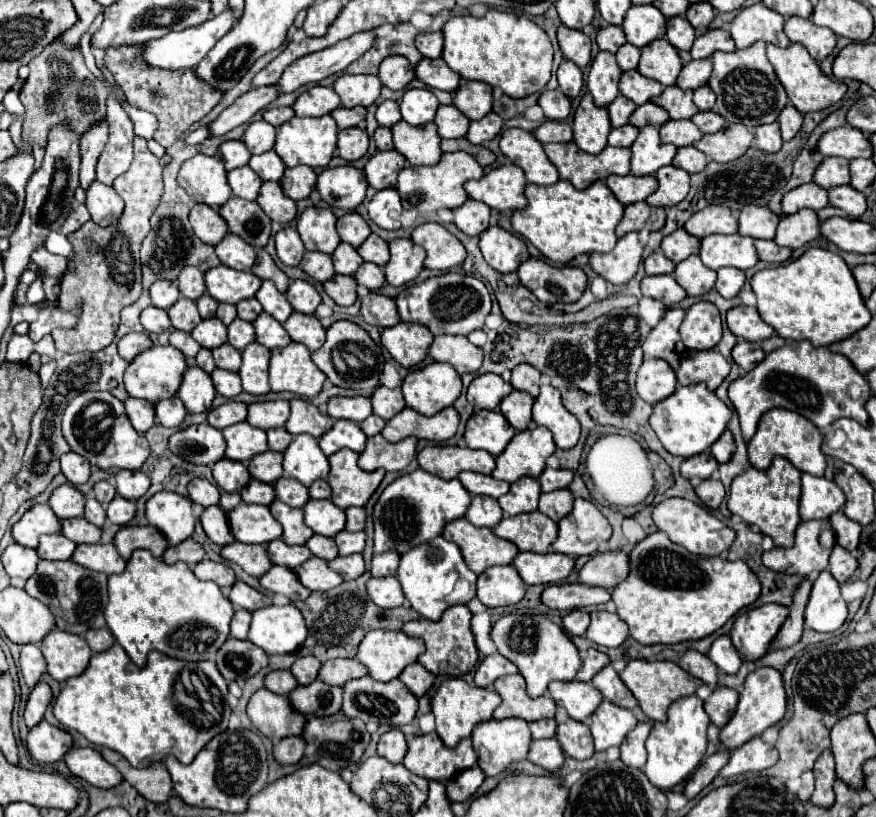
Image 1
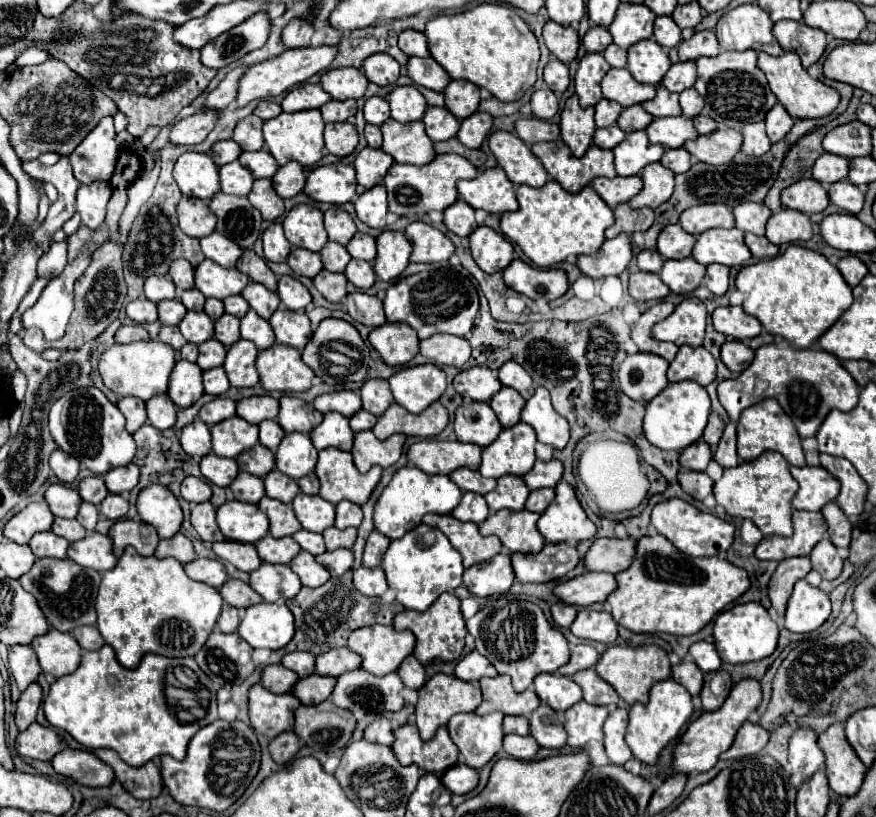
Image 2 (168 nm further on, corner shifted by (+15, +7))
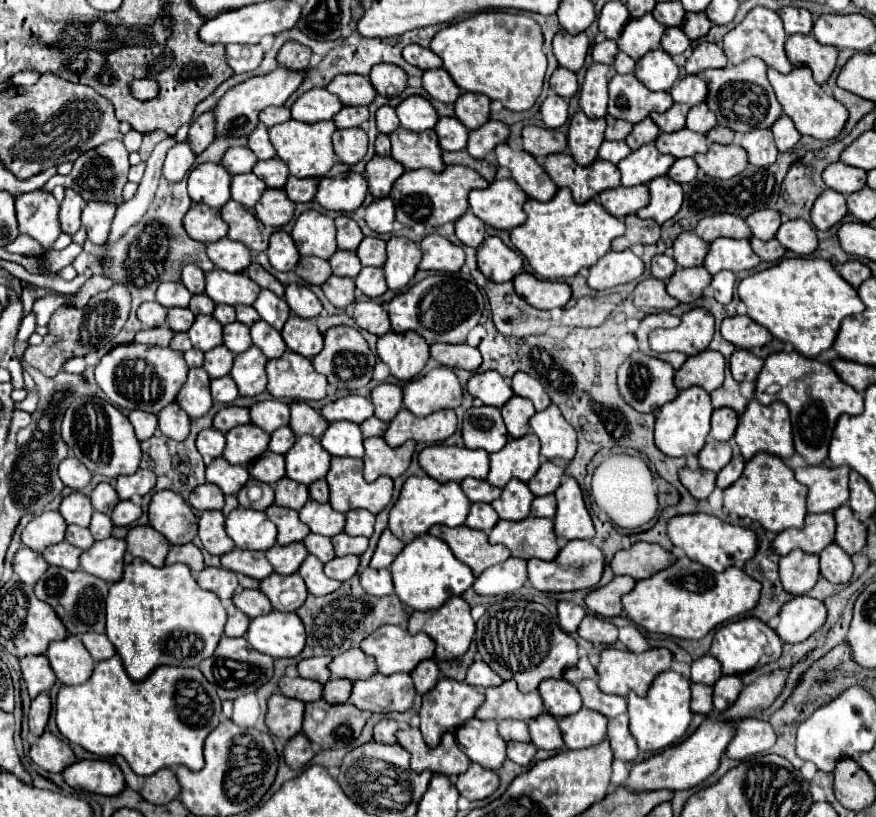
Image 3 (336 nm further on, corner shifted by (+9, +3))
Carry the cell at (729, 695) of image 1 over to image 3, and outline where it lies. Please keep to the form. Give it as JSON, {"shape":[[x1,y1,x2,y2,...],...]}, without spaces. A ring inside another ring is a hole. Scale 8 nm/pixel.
{"shape":[[738,675,720,677,716,681,716,685,714,685,714,707,718,711,728,709,736,701,736,697,740,695,742,687,744,687,744,683,742,683,742,679]]}

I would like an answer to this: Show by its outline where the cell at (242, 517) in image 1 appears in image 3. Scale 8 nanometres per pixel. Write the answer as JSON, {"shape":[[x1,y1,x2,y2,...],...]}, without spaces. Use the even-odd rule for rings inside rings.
{"shape":[[238,507,226,517,226,533,238,549,266,551,276,545,276,525,266,513]]}

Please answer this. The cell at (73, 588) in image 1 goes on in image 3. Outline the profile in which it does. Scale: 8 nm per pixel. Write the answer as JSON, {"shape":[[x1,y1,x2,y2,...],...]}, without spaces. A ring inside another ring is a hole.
{"shape":[[48,567,48,571,36,583,34,589,36,589,38,599,42,599,50,607,54,607,56,615,62,619,62,623,66,625,70,635,86,633,86,631,104,633,104,629,106,629,104,601,108,595,108,583,106,581,102,581,94,575,88,575,80,569,78,571,66,571,62,567]]}

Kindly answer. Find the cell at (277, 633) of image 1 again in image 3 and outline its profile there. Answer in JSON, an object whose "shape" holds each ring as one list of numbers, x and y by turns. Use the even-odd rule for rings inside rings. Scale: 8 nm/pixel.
{"shape":[[270,611,252,619,246,631,248,643,270,657,296,657,306,643,306,631,296,613]]}

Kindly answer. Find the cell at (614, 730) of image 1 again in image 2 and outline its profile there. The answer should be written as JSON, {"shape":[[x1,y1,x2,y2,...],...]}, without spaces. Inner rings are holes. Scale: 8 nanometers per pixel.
{"shape":[[578,701,576,705,572,705,572,709,566,709,562,713,562,723,568,731,568,745,574,749,582,749,590,739,602,741,602,725,608,713,608,707,588,705,586,701]]}

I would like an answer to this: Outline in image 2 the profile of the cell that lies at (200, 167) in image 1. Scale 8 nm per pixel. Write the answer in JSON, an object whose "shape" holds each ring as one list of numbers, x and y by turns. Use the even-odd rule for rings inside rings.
{"shape":[[182,153,174,165,172,175,182,195,186,197,198,197,202,201,208,201,220,191,218,167,208,153]]}

